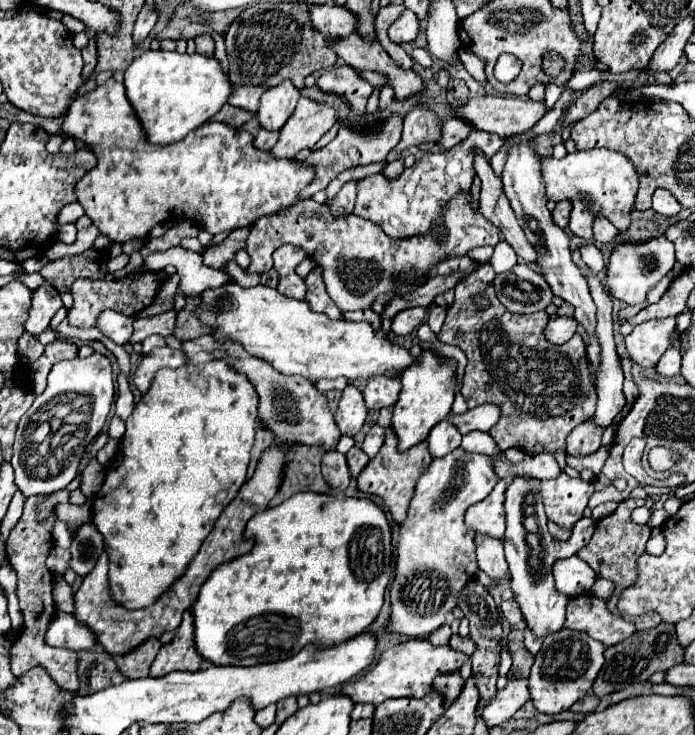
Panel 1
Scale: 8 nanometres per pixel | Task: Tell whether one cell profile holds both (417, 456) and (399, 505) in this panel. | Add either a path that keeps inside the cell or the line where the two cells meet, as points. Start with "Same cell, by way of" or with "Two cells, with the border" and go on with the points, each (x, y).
Same cell, by way of (409, 481)

